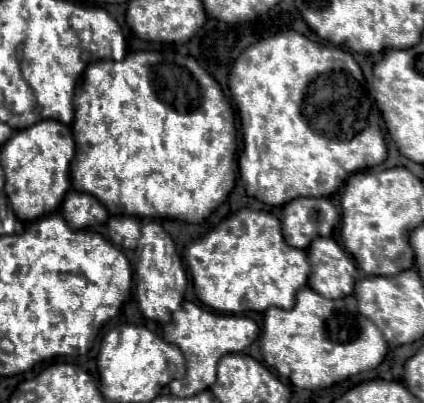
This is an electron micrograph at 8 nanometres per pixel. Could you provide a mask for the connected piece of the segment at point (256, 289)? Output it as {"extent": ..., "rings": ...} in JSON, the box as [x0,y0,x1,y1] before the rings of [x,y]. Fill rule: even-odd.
{"extent":[183,209,309,313],"rings":[[[241,209],[239,213],[227,217],[219,227],[207,233],[203,239],[189,243],[183,249],[183,259],[191,271],[193,287],[197,299],[211,307],[213,311],[223,313],[243,313],[243,311],[265,311],[269,307],[291,309],[295,305],[295,295],[301,287],[307,285],[309,263],[307,253],[295,247],[289,247],[281,233],[281,221],[267,211]]]}

